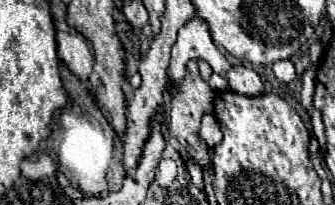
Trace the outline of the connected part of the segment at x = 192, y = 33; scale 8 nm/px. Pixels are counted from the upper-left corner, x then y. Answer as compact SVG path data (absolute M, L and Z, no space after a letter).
M191 18L177 36L177 42L171 52L171 64L169 64L169 82L175 86L175 82L183 82L183 74L187 74L187 60L191 58L203 58L211 64L211 68L225 76L231 64L225 60L225 56L215 48L209 28L205 22Z

